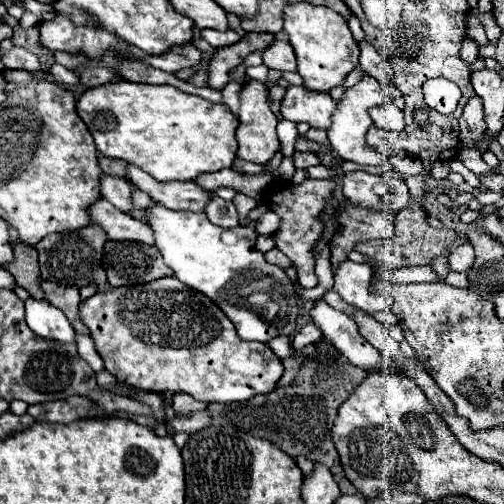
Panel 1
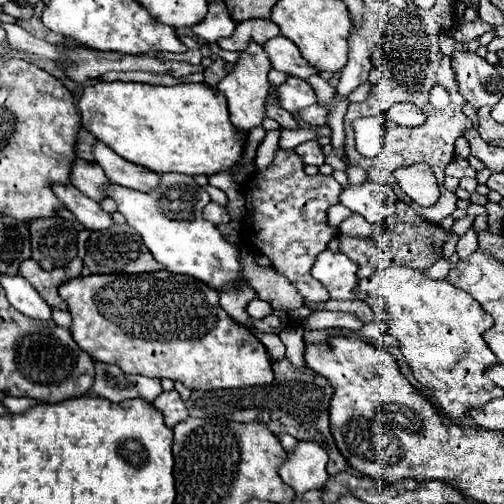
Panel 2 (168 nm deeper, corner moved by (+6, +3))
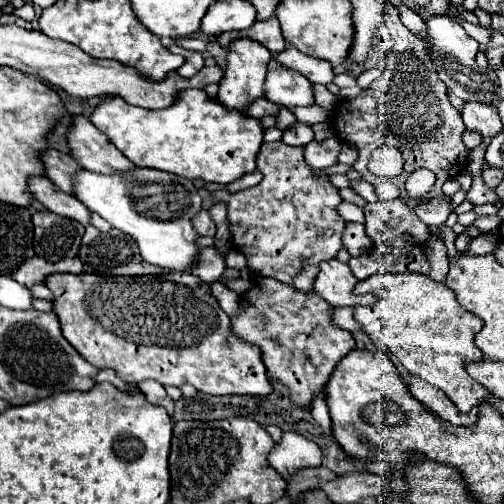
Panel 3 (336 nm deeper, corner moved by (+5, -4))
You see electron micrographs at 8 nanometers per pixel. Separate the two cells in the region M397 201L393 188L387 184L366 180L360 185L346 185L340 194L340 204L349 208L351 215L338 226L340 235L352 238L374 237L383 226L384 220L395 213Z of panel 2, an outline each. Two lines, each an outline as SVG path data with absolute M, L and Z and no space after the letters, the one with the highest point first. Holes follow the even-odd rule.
M366 180L360 185L346 185L340 194L340 204L360 214L373 225L383 226L384 220L396 211L397 196L387 184Z
M351 213L348 218L345 218L341 225L338 226L340 235L349 236L352 238L367 238L374 237L379 232L379 226L373 225L368 220L365 220L360 214Z

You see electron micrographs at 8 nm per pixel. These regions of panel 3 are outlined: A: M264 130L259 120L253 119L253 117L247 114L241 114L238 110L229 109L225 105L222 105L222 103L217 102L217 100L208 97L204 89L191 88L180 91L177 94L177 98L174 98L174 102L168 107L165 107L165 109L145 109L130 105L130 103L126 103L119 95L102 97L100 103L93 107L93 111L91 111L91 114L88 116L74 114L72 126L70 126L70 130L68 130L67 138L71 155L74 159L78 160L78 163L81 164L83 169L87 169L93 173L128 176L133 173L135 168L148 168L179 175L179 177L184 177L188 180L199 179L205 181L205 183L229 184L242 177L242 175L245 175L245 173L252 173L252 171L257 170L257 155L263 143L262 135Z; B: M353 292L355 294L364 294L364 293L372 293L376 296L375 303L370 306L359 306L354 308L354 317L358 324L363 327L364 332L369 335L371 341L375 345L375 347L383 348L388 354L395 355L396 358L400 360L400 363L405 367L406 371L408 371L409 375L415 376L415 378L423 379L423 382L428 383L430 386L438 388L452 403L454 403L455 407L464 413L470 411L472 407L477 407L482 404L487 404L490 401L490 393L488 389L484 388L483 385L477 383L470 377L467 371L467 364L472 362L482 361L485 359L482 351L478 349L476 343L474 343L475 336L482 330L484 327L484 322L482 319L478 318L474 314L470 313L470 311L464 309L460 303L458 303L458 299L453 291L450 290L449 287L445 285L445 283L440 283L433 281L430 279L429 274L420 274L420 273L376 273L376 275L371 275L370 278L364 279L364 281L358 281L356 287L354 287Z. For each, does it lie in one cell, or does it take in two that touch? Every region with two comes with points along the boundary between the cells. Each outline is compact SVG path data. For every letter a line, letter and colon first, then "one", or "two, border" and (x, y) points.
A: two, border (88, 116), (89, 120), (135, 167)
B: one

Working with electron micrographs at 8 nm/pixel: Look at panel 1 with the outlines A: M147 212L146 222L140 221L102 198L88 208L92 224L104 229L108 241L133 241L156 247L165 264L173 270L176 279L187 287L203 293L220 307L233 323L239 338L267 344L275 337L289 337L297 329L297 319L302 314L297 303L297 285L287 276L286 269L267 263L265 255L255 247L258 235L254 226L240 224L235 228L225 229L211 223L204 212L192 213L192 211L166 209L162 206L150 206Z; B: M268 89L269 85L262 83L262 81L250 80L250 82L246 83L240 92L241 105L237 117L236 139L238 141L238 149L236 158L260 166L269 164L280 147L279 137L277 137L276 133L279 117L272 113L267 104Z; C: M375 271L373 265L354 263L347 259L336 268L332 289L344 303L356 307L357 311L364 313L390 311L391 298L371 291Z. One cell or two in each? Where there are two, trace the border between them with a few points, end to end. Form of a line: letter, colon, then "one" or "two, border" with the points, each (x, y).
A: two, border (146, 221), (154, 233), (156, 246)
B: one
C: one

